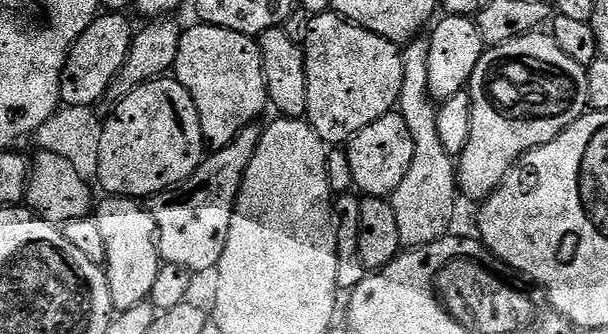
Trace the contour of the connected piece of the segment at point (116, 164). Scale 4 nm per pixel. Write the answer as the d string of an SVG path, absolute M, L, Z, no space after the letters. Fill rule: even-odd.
M166 75L160 77L157 81L148 81L139 87L135 87L135 91L131 91L131 95L127 95L123 100L116 102L116 104L112 106L112 109L113 114L111 114L107 119L104 118L101 127L102 142L99 143L98 171L95 176L97 181L101 180L101 185L106 189L104 191L106 194L114 197L149 199L158 193L164 193L166 189L171 189L181 185L201 166L201 162L207 153L207 146L203 139L201 124L199 123L199 111L191 99L191 95L172 76Z

